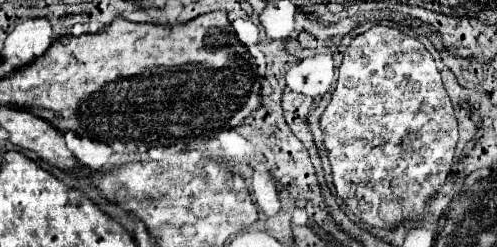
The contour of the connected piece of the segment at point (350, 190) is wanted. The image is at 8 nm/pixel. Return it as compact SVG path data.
M373 27L357 37L353 37L351 45L345 51L343 63L339 67L339 81L337 87L333 91L331 103L327 105L323 117L321 117L321 129L323 129L323 137L325 137L325 147L329 153L329 161L331 161L331 171L333 171L333 183L337 189L337 195L345 201L345 205L367 225L373 227L383 227L383 229L393 229L399 227L403 221L419 221L423 215L423 209L427 207L429 199L443 187L449 171L451 171L451 163L453 163L453 151L455 151L455 143L457 143L457 119L455 119L455 111L453 105L449 101L449 95L441 83L441 75L437 71L437 65L431 57L431 53L413 37L401 33L399 29L393 27Z

